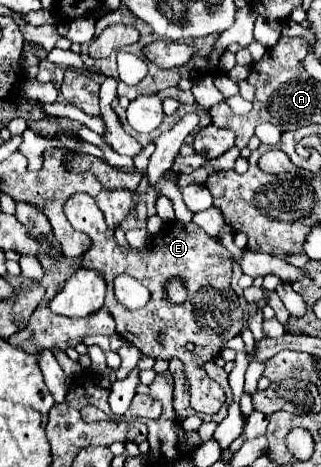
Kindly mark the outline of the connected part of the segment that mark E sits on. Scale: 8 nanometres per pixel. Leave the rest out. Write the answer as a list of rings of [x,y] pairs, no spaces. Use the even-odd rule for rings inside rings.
[[[88,194],[70,196],[66,200],[64,214],[76,230],[86,232],[92,238],[92,246],[84,254],[82,264],[104,274],[104,280],[108,284],[104,308],[110,310],[110,314],[114,316],[116,332],[146,356],[182,360],[186,376],[190,380],[192,408],[200,414],[216,414],[222,408],[226,394],[222,386],[214,386],[214,380],[208,378],[202,364],[214,360],[220,354],[222,342],[242,332],[244,312],[238,304],[238,296],[230,288],[232,254],[194,222],[166,222],[164,228],[154,234],[144,248],[126,250],[116,244],[114,231],[107,227],[102,218],[104,215],[94,198],[90,198]],[[120,274],[134,276],[142,286],[150,290],[150,302],[144,308],[128,310],[114,298],[112,282]],[[174,276],[180,278],[184,282],[184,288],[188,290],[188,296],[182,304],[172,304],[166,296],[166,282]],[[188,342],[196,346],[194,352],[186,352]]]

